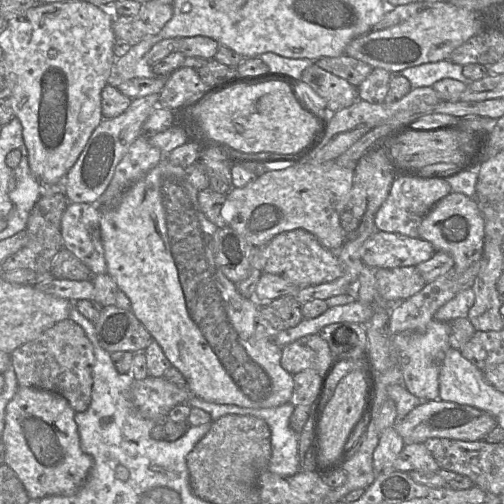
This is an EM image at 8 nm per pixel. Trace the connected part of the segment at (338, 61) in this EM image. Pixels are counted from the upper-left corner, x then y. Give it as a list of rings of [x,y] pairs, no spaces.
[[[343,54],[338,57],[322,57],[313,60],[313,64],[332,73],[342,79],[345,79],[354,87],[358,87],[368,75],[371,73],[373,67]]]

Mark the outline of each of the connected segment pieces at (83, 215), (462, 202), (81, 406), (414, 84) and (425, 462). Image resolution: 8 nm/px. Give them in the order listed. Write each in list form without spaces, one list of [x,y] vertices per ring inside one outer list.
[[[70,202],[61,218],[63,246],[93,274],[107,273],[100,230],[100,208],[95,204]]]
[[[451,192],[441,199],[423,219],[419,227],[419,237],[430,242],[436,251],[443,251],[451,255],[457,273],[465,272],[481,259],[484,251],[484,218],[476,198]]]
[[[71,319],[56,323],[37,338],[11,353],[19,386],[52,391],[67,399],[75,412],[84,412],[91,402],[95,354],[84,329]]]
[[[445,59],[406,68],[397,73],[391,73],[391,75],[405,77],[412,88],[432,87],[434,83],[444,78],[458,80],[467,86],[471,80],[463,75],[462,67],[449,59]]]
[[[407,443],[394,461],[393,469],[406,473],[412,470],[434,473],[440,467],[423,443]]]

